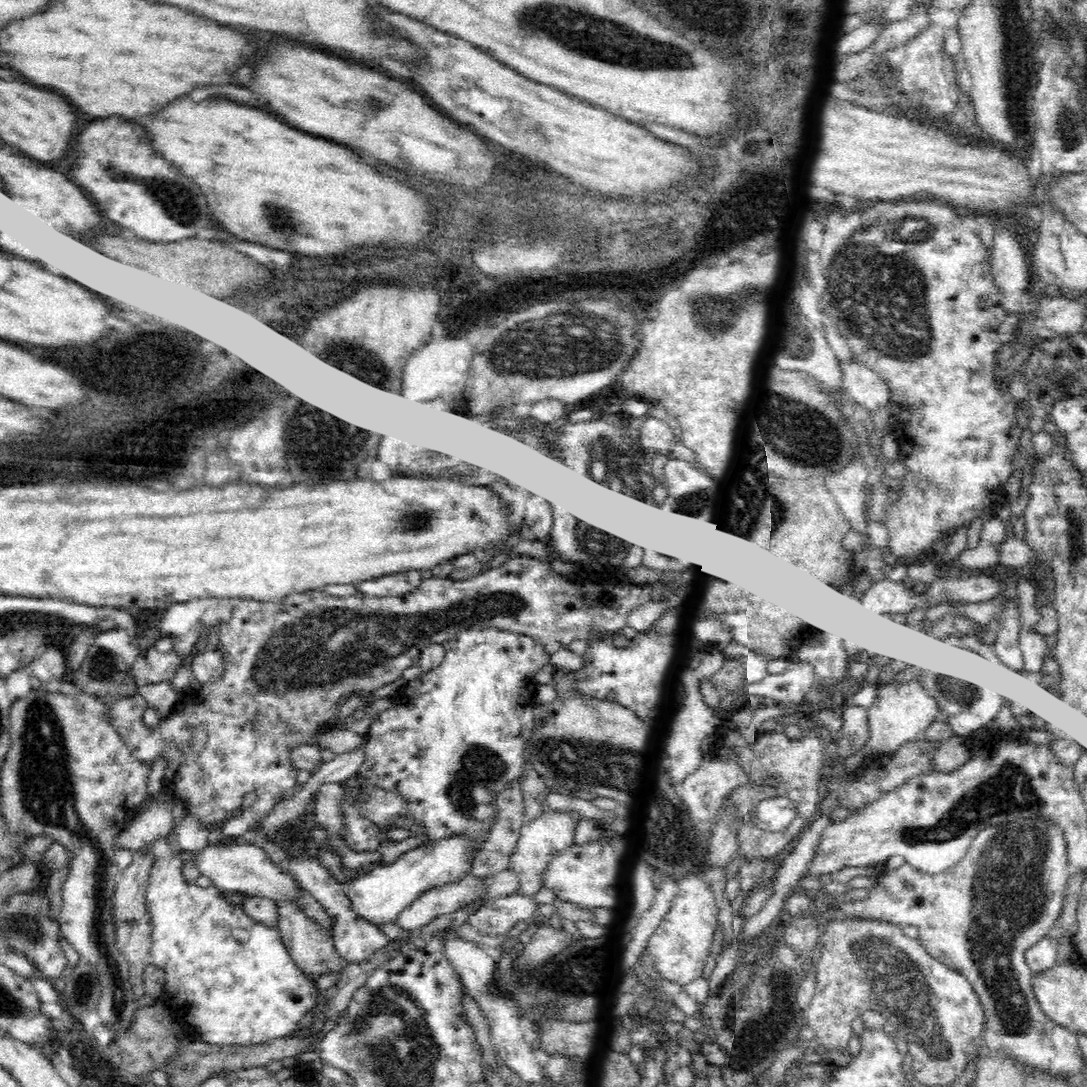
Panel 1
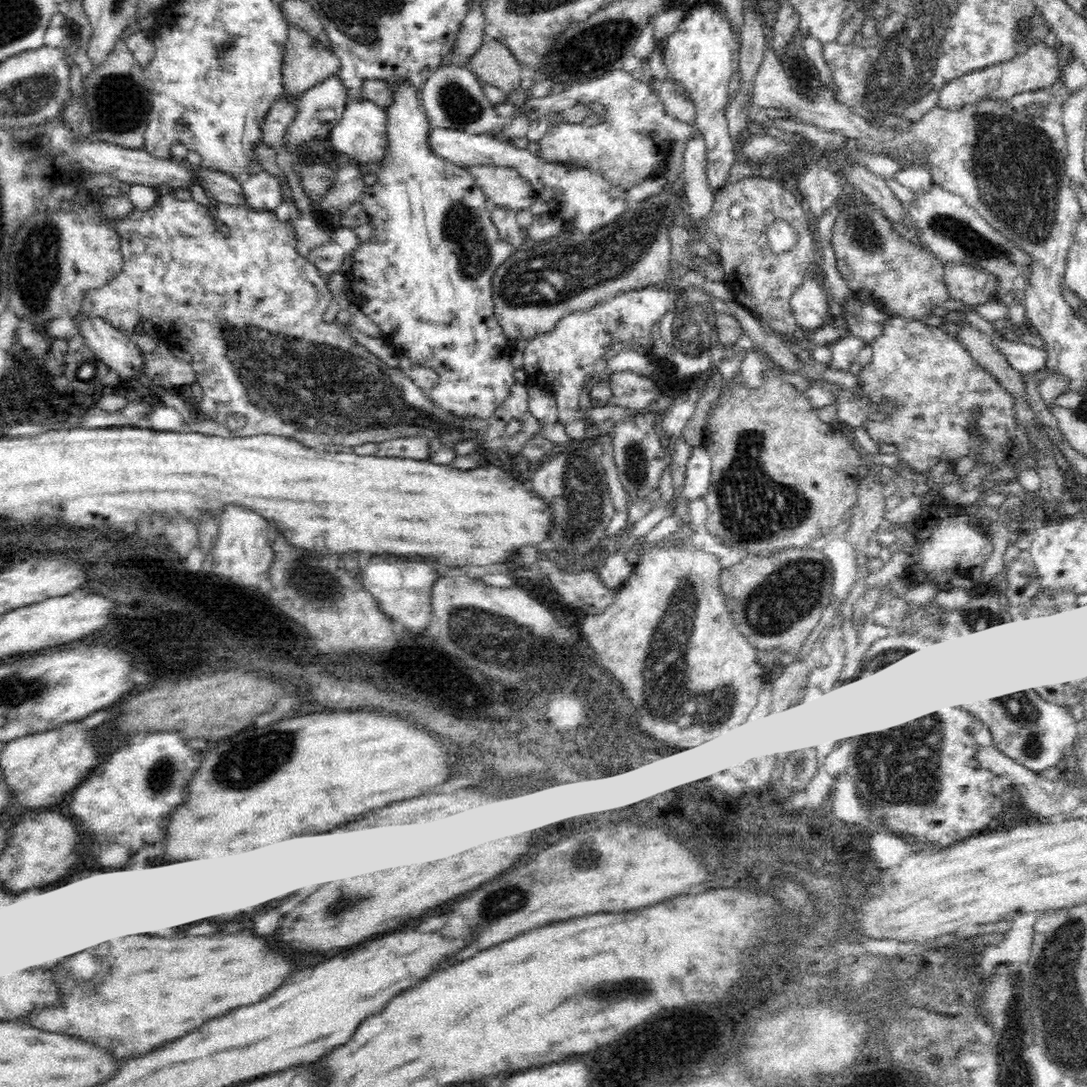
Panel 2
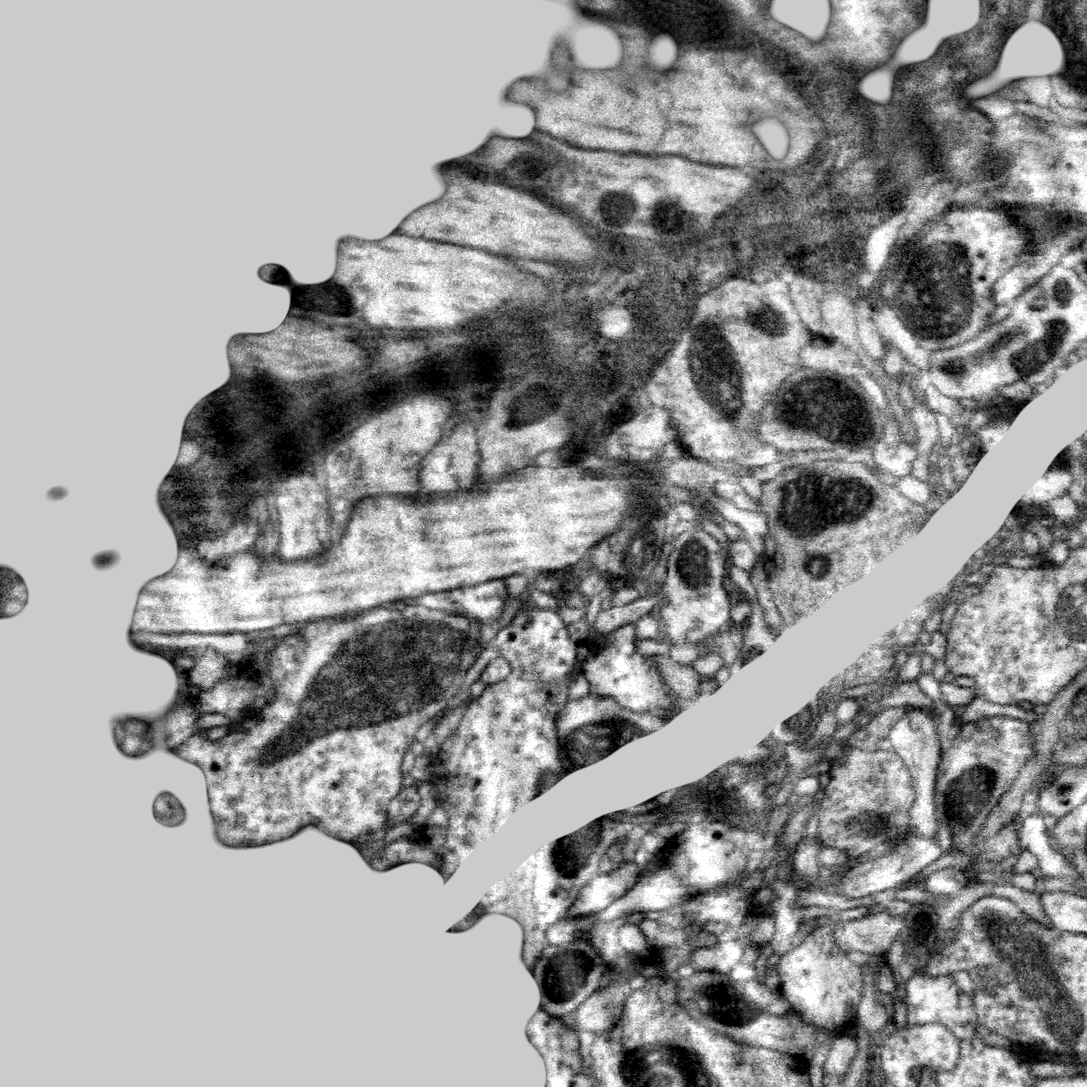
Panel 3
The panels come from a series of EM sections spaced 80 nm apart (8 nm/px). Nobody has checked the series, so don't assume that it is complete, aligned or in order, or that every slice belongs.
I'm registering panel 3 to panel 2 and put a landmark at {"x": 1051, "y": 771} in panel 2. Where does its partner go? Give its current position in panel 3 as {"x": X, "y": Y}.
{"x": 1079, "y": 266}

